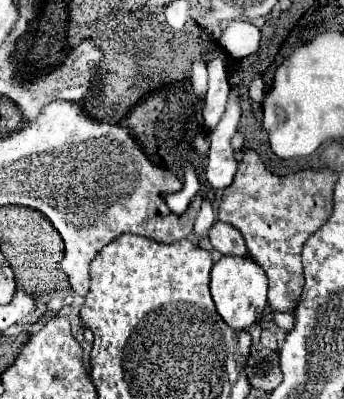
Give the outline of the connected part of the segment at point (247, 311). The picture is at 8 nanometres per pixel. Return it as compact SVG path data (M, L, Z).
M224 255L212 267L210 293L212 293L218 313L232 329L238 329L238 331L248 329L252 323L260 319L264 305L266 305L266 289L268 289L268 281L266 281L264 269L248 255L244 257Z

